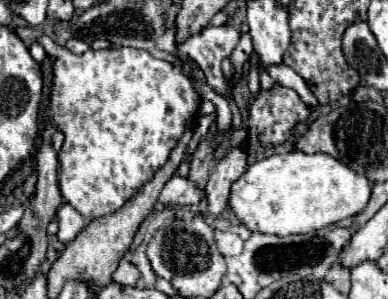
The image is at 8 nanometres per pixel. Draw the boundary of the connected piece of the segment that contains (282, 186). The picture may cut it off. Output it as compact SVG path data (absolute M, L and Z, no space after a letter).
M289 151L255 161L231 185L229 207L235 217L255 233L309 233L361 213L369 203L371 185L369 179L357 175L331 155Z

